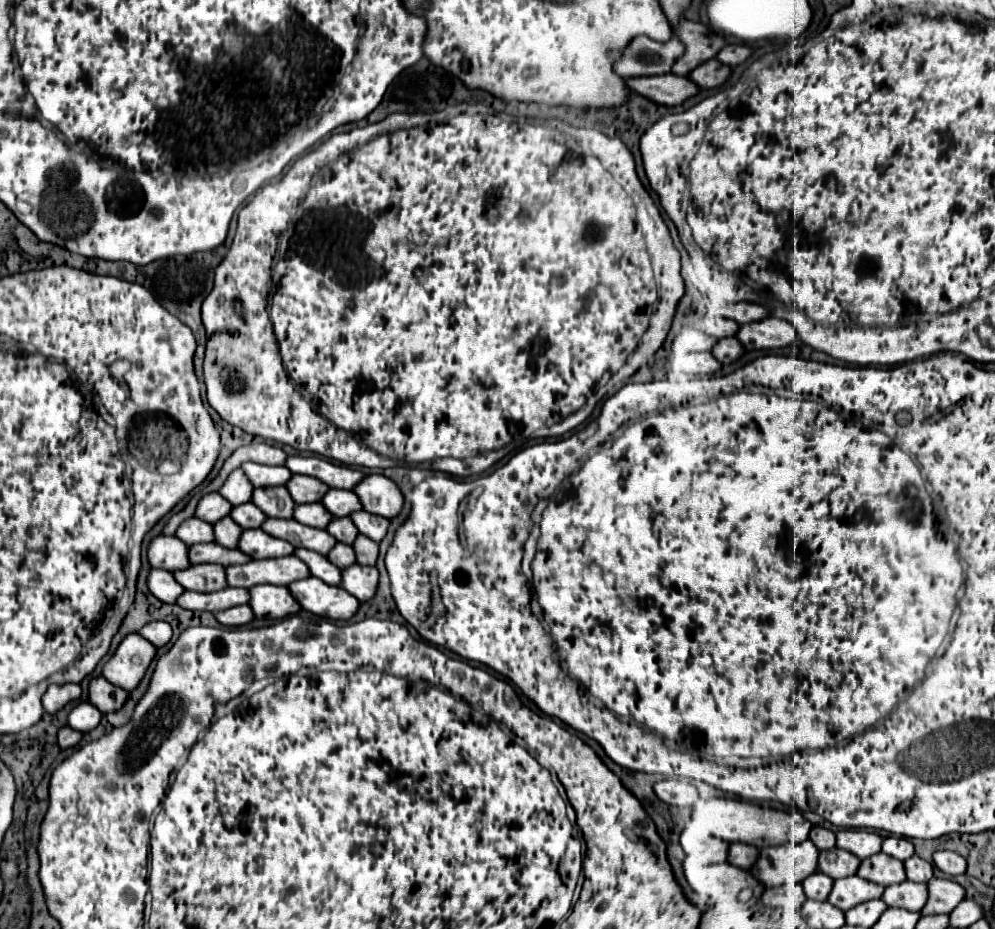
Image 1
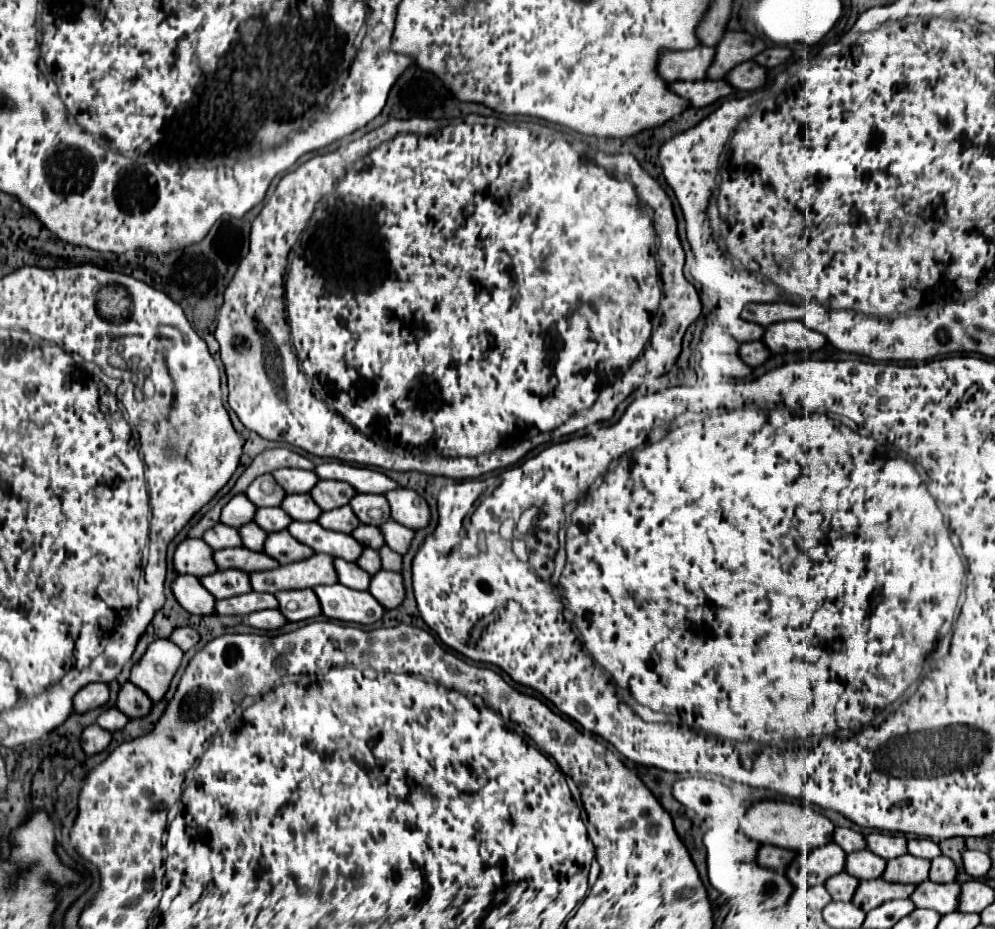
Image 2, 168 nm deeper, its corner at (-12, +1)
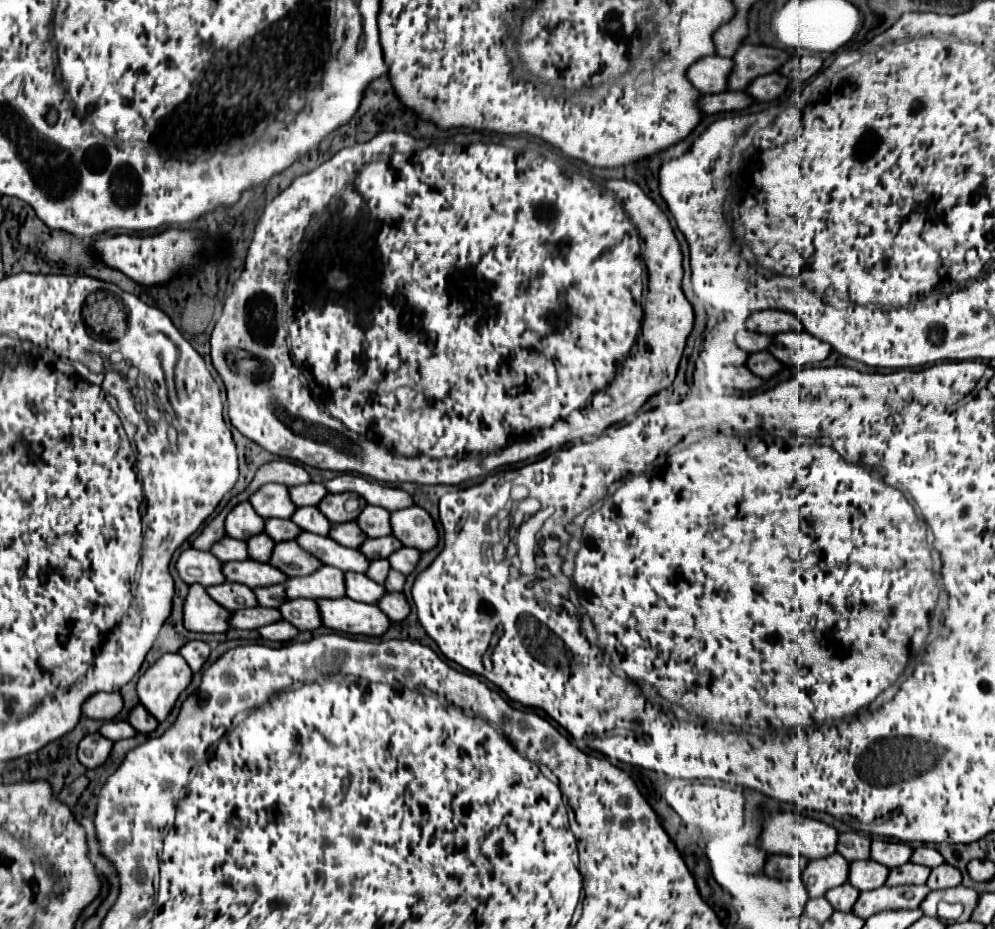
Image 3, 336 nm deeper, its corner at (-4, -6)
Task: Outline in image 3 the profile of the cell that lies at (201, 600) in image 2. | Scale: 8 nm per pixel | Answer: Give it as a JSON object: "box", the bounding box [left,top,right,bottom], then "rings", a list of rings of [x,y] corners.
{"box":[184,585,228,633],"rings":[[[190,585],[184,601],[184,627],[196,633],[226,633],[228,609],[216,605],[202,585]]]}

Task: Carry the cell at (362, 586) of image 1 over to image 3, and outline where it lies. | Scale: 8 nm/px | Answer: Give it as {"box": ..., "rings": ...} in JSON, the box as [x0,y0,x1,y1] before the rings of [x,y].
{"box":[378,593,410,621],"rings":[[[386,593],[378,607],[390,617],[390,621],[404,621],[410,615],[410,605],[402,593]]]}

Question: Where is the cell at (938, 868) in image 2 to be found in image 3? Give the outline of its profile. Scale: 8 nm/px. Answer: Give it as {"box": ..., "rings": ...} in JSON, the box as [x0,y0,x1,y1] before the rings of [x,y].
{"box":[926,863,962,889],"rings":[[[944,863],[944,865],[932,869],[926,885],[930,889],[950,889],[950,887],[958,887],[960,881],[962,881],[962,873],[956,867]]]}

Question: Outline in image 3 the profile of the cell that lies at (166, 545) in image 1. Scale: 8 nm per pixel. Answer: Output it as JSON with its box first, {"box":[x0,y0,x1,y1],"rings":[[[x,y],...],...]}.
{"box":[176,547,226,587],"rings":[[[194,547],[182,551],[176,567],[178,567],[180,577],[188,585],[200,583],[200,585],[208,587],[208,585],[216,585],[216,583],[226,581],[222,577],[224,575],[222,573],[222,561],[208,551],[196,551]]]}

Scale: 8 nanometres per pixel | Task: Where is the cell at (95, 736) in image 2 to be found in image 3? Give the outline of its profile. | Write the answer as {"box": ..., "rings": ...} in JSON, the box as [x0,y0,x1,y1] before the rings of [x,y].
{"box":[78,733,114,769],"rings":[[[100,733],[86,735],[78,745],[78,759],[80,759],[80,763],[84,767],[96,769],[108,759],[108,755],[112,751],[112,745],[114,743],[110,739],[106,739],[106,737],[102,737]]]}

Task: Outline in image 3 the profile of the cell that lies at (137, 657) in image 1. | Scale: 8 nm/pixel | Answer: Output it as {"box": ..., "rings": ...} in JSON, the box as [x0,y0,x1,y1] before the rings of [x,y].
{"box":[138,653,192,721],"rings":[[[178,653],[162,655],[138,681],[140,703],[164,721],[174,709],[180,693],[192,683],[192,669]]]}

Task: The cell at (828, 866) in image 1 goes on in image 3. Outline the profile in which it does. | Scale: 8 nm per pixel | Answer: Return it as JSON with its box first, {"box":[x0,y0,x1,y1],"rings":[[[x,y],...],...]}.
{"box":[848,859,890,891],"rings":[[[872,859],[854,861],[854,863],[850,863],[848,883],[854,885],[858,891],[872,891],[886,883],[888,873],[890,873],[888,867],[872,861]]]}

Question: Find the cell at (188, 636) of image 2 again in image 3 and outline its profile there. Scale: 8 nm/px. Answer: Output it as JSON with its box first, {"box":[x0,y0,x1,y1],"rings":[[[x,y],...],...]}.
{"box":[180,641,210,673],"rings":[[[190,641],[180,649],[180,655],[186,659],[190,669],[194,673],[198,673],[210,657],[210,645],[204,641]]]}

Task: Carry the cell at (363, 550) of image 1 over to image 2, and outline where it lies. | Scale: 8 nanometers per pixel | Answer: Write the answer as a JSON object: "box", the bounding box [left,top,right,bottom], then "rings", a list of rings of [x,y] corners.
{"box":[378,546,402,572],"rings":[[[382,546],[378,550],[380,554],[380,560],[382,560],[382,568],[384,570],[394,570],[394,572],[400,572],[400,566],[402,566],[402,556],[396,554],[394,550],[388,550],[388,546]]]}

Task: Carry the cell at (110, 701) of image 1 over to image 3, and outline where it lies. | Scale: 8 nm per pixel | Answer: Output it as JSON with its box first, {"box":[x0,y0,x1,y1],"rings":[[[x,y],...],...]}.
{"box":[128,705,158,733],"rings":[[[136,705],[130,715],[128,715],[128,723],[140,731],[140,733],[152,733],[156,727],[158,727],[158,721],[142,707],[142,705]]]}

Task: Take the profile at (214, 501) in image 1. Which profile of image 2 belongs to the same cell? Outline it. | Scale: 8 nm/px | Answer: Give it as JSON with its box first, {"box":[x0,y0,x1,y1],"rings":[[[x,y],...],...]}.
{"box":[220,494,256,528],"rings":[[[236,494],[236,496],[232,496],[232,500],[222,508],[220,522],[222,522],[222,524],[228,524],[228,526],[234,526],[234,528],[240,528],[242,524],[252,522],[254,512],[256,512],[256,506],[254,506],[252,502],[248,502],[248,498],[246,498],[244,494]]]}

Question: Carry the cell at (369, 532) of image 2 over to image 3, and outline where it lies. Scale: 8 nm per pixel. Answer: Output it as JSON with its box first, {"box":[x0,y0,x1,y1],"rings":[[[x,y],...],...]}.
{"box":[360,537,402,559],"rings":[[[380,537],[380,539],[368,539],[364,541],[364,545],[360,547],[360,551],[368,557],[368,559],[386,559],[390,557],[396,549],[402,549],[402,543],[394,537]]]}

